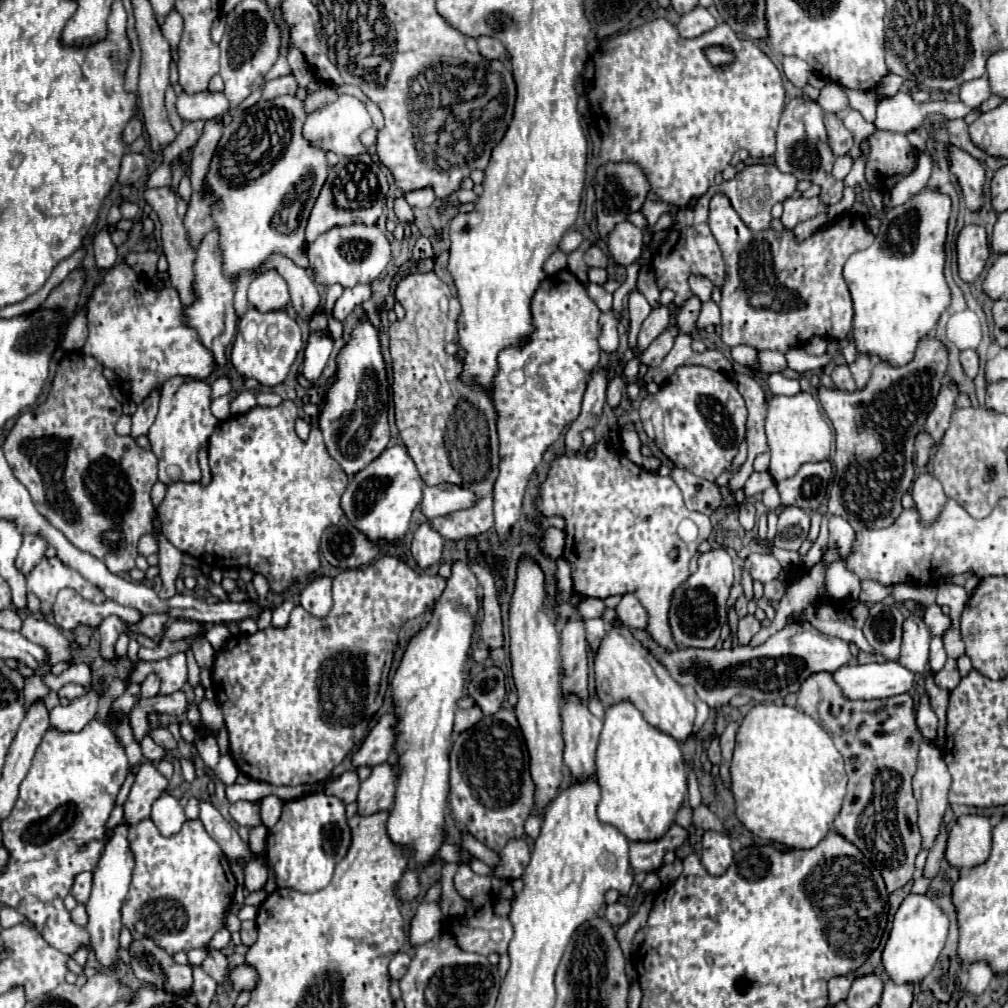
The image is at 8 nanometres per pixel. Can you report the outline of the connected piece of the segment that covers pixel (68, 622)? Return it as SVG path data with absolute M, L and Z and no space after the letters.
M62 589L52 607L54 621L64 631L76 631L80 625L98 627L106 615L118 615L124 623L138 621L142 615L136 609L118 605L116 601L104 601L100 605L80 597L74 589Z

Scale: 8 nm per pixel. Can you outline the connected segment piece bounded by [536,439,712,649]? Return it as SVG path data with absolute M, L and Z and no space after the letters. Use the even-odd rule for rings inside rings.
M600 439L596 443L596 455L594 459L586 459L582 455L572 457L560 457L554 459L546 479L540 483L540 495L536 499L536 507L548 515L548 517L562 517L566 521L564 535L564 559L572 567L572 583L574 593L580 599L606 599L608 595L624 595L634 593L640 603L648 611L648 633L652 633L652 639L660 643L666 649L674 649L670 629L668 629L668 605L672 591L682 585L690 571L688 563L696 555L698 545L708 539L712 533L712 521L700 513L688 511L682 493L678 485L672 481L672 477L662 477L654 471L646 471L644 467L632 463L624 451L614 449L606 439ZM682 519L692 519L698 525L698 539L692 543L684 543L676 529ZM676 551L676 557L670 557L670 553Z

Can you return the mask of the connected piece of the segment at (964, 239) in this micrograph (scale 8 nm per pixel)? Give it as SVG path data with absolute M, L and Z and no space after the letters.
M966 225L956 241L958 249L958 275L966 283L974 283L990 259L990 247L984 227Z

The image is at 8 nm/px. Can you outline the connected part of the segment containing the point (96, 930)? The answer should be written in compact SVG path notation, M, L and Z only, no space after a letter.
M120 823L112 829L112 835L104 847L104 853L100 857L98 867L94 869L94 885L92 885L92 895L90 901L86 903L88 909L88 931L92 937L92 951L96 953L98 961L102 965L112 965L116 961L116 949L118 949L118 931L122 927L122 903L126 899L130 881L132 881L132 873L134 873L134 851L128 839L128 831L130 825L128 823Z

